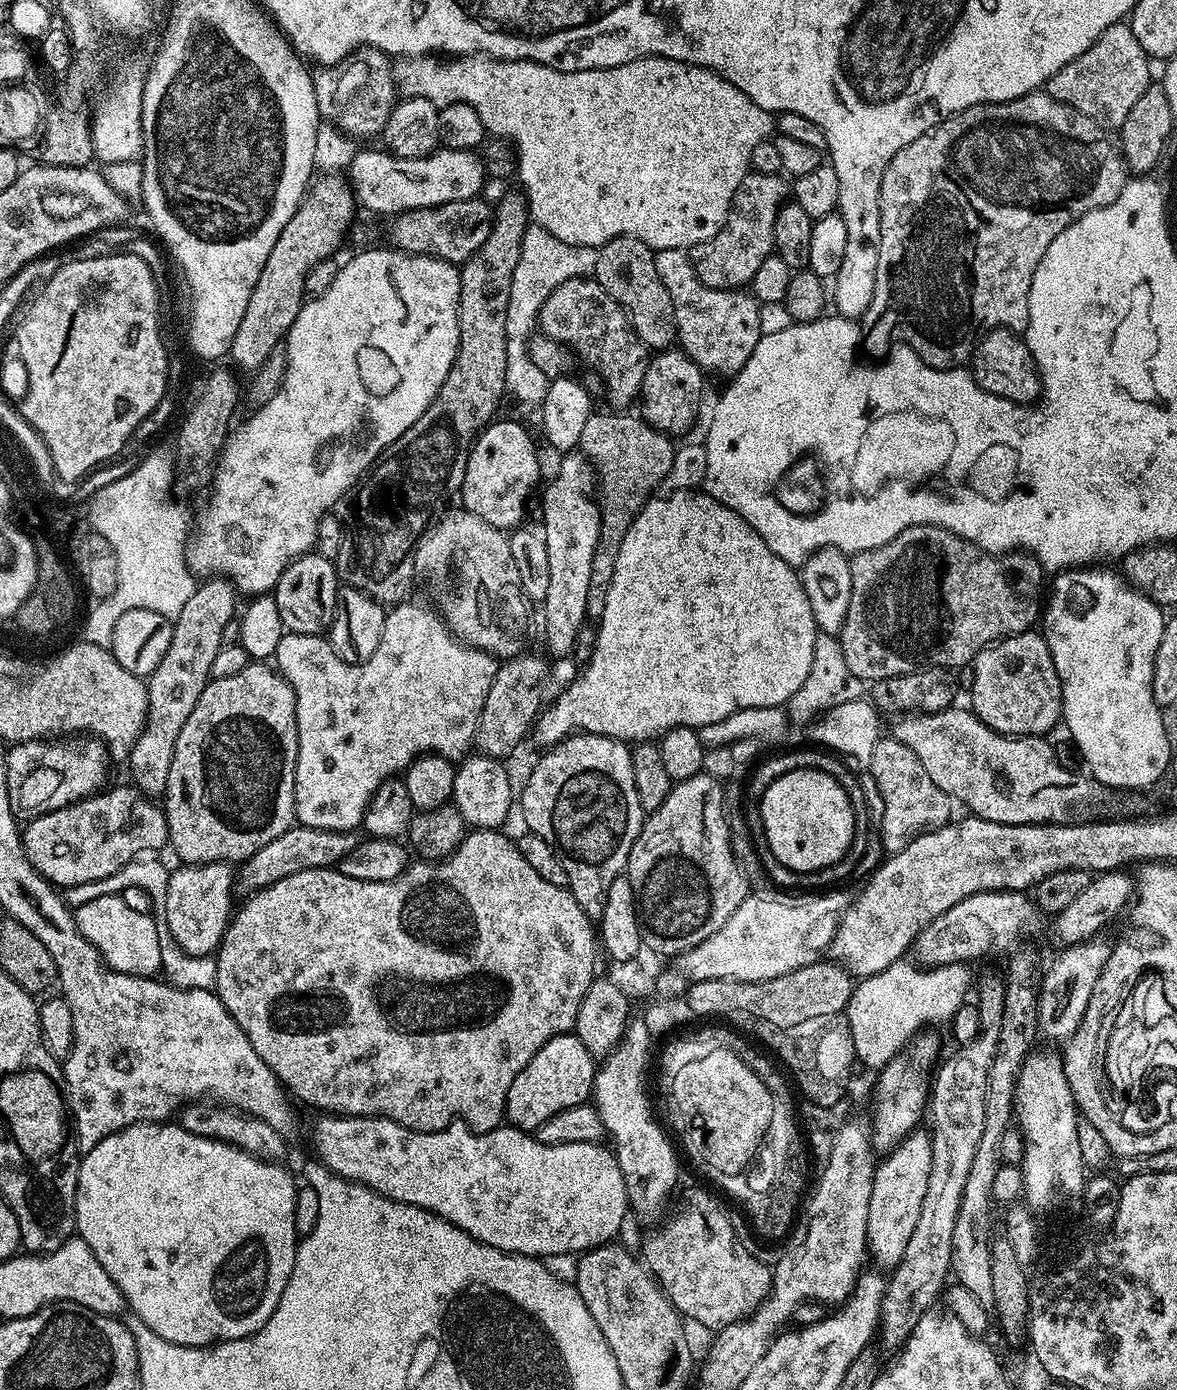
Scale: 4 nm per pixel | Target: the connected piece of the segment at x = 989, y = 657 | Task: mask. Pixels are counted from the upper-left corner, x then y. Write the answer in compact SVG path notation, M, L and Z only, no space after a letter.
M1039 631L1020 632L1017 636L1006 636L982 649L972 661L974 666L974 690L970 694L971 711L986 726L1004 736L1042 736L1047 737L1048 731L1062 720L1064 703L1060 679L1054 670L1054 662L1050 658L1048 643Z

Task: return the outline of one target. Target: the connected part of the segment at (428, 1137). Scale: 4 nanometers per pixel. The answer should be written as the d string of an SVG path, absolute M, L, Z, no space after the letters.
M324 1114L321 1120L312 1128L312 1144L316 1147L315 1159L324 1164L336 1176L343 1180L350 1180L354 1184L364 1184L391 1200L403 1204L413 1204L425 1208L427 1212L438 1214L446 1218L455 1228L461 1228L483 1244L500 1248L504 1252L516 1252L519 1256L534 1256L549 1258L548 1256L568 1256L571 1252L583 1254L597 1248L599 1244L606 1244L617 1239L624 1219L630 1216L630 1205L626 1194L626 1182L622 1182L622 1170L616 1161L615 1151L603 1143L587 1144L574 1142L573 1144L543 1144L538 1142L535 1135L522 1132L511 1126L501 1126L489 1132L474 1132L464 1126L444 1128L440 1132L415 1132L393 1120L386 1120L379 1116L338 1116Z

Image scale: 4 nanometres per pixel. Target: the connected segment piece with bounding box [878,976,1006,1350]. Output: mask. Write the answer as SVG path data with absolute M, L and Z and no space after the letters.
M996 976L984 977L974 1000L978 1006L978 1014L982 1018L978 1038L974 1038L974 1042L963 1045L959 1050L956 1050L960 1052L954 1053L944 1065L941 1063L935 1069L934 1083L930 1088L926 1120L927 1123L932 1123L932 1128L930 1127L932 1162L930 1164L930 1178L926 1186L926 1198L922 1198L922 1214L918 1214L918 1223L914 1226L914 1234L910 1234L910 1242L906 1242L906 1254L902 1254L900 1263L891 1273L888 1289L884 1292L880 1307L878 1340L881 1340L886 1347L892 1348L891 1350L903 1348L905 1342L910 1338L914 1326L918 1326L920 1319L933 1311L932 1303L939 1296L941 1299L942 1293L945 1291L944 1279L949 1279L952 1266L954 1222L958 1222L962 1190L966 1190L966 1177L970 1174L970 1165L974 1163L974 1154L977 1152L978 1142L982 1138L982 1126L986 1126L986 1074L990 1074L990 1062L994 1062L994 1050L998 1050L998 1034L1002 1030L1002 1010L1006 1002L1004 980Z

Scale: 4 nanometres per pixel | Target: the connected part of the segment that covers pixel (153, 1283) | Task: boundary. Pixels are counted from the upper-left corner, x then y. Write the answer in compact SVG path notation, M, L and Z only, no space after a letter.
M149 1122L131 1124L121 1132L110 1134L98 1146L83 1153L80 1162L80 1173L76 1183L76 1232L79 1239L90 1246L94 1258L114 1278L118 1290L122 1290L125 1305L131 1315L136 1316L154 1334L166 1338L187 1348L206 1348L226 1340L237 1340L257 1332L274 1314L282 1290L292 1273L298 1237L294 1226L294 1202L296 1201L297 1181L292 1181L285 1165L270 1160L259 1160L257 1156L246 1154L234 1146L224 1144L221 1140L211 1140L198 1134L190 1134L176 1122Z

